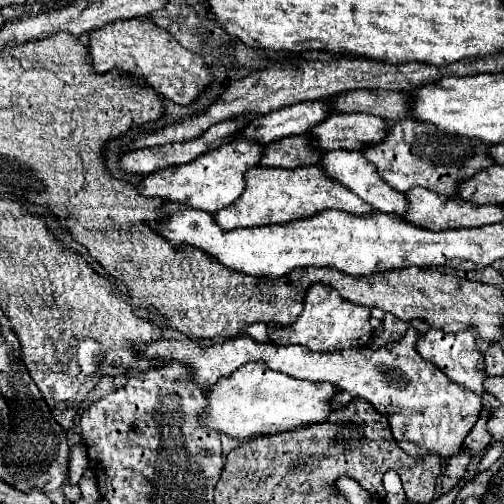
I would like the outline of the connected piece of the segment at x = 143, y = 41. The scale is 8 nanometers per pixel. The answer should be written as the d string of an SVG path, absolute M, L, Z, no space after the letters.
M145 18L119 20L117 24L109 24L105 28L93 30L89 34L89 54L91 66L97 72L109 72L119 68L123 72L135 74L143 78L149 86L155 88L157 94L187 106L197 94L211 82L211 74L201 56L185 50L179 42L171 38L171 34Z

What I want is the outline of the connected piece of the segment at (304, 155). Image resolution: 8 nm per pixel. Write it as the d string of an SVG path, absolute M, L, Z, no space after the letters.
M301 134L265 144L259 164L265 168L297 168L305 164L317 164L319 158L319 152L309 152L309 146L305 144L305 134Z

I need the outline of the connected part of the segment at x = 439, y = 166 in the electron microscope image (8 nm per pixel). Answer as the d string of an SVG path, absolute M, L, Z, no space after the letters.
M411 118L395 122L387 128L385 140L363 148L363 156L377 168L379 176L397 192L407 192L415 186L423 186L431 192L453 196L457 194L457 182L473 176L485 166L491 166L489 146L479 140L465 140L465 136L447 136L429 128L429 124L417 124Z

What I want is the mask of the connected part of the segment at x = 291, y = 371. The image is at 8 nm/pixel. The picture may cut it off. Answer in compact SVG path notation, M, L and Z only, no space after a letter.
M409 328L401 340L389 342L377 350L354 347L320 353L301 346L257 344L251 336L237 336L207 350L199 348L197 342L177 342L163 338L145 346L137 346L137 350L159 362L177 360L189 364L193 368L193 380L201 388L211 388L221 376L233 374L247 362L263 362L271 370L307 382L329 382L351 396L369 400L389 420L397 444L401 444L409 456L425 456L429 450L433 450L447 458L461 450L465 436L475 426L483 408L481 396L473 396L473 392L457 386L443 370L425 360L415 348L417 340L419 332Z

